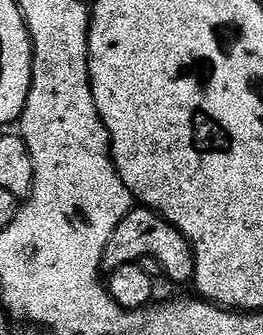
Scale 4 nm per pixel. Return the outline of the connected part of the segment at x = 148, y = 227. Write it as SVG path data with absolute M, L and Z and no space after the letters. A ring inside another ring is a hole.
M145 206L135 207L123 220L115 223L112 238L108 238L108 246L102 255L102 268L113 270L125 264L132 264L142 258L138 256L147 256L148 259L155 260L160 267L170 268L166 276L174 284L189 285L194 279L194 254L189 243L184 242L181 232L175 231L158 213Z

